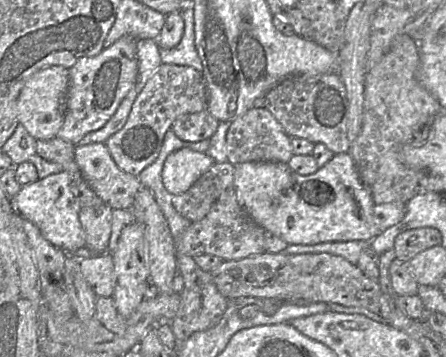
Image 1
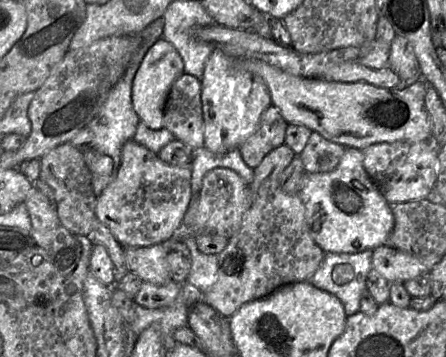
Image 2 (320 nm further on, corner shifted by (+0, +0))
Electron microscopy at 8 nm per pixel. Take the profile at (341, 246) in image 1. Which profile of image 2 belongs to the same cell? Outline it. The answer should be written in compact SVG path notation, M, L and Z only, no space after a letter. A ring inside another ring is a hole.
M373 250L358 254L325 253L323 261L309 280L316 288L336 296L342 303L347 317L360 312L362 294L367 291L367 276L372 268Z

